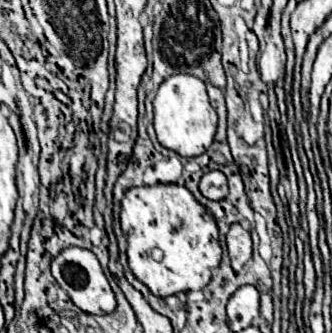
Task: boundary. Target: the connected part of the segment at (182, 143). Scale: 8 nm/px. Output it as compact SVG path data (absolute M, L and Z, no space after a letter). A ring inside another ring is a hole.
M187 73L167 77L155 95L153 107L155 107L155 133L163 147L179 153L181 157L197 157L211 147L217 129L217 113L209 103L209 95L201 79Z

